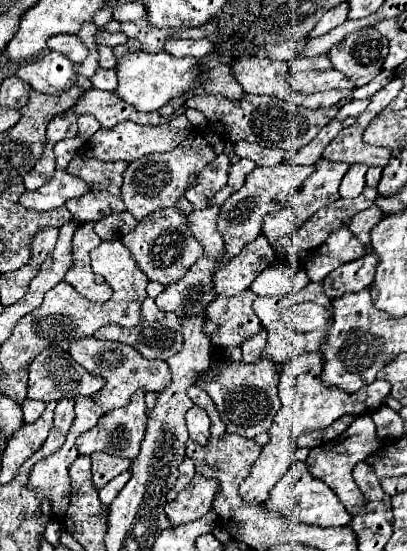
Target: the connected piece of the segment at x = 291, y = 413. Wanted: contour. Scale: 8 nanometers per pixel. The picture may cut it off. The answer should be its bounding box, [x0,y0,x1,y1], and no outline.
[240,354,390,504]

